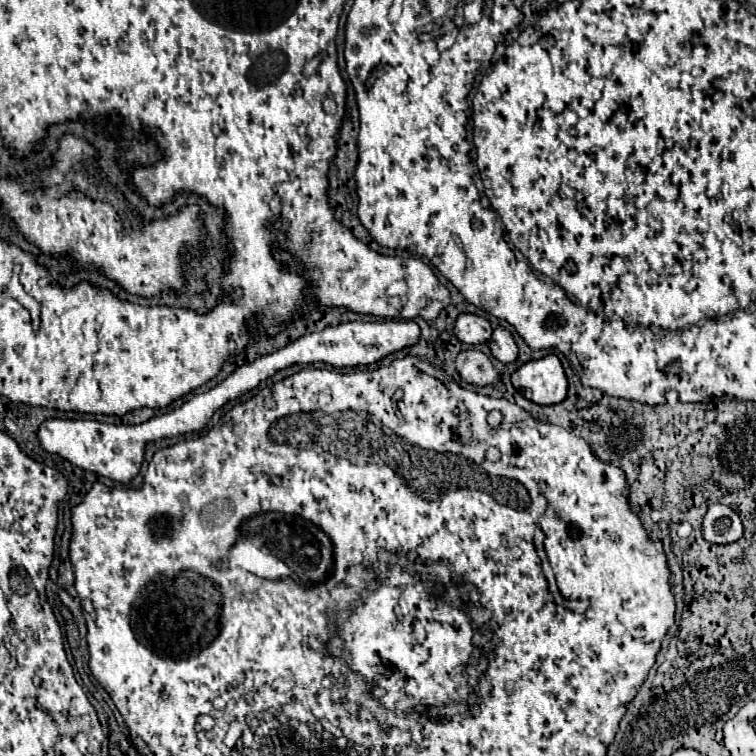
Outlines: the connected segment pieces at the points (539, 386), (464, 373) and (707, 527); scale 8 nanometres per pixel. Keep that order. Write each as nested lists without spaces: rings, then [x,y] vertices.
[[[555,354],[531,360],[511,374],[515,390],[535,404],[559,404],[567,396],[567,378]]]
[[[463,350],[457,354],[455,368],[467,384],[487,386],[497,380],[497,370],[493,368],[489,356],[481,350]]]
[[[723,504],[709,506],[703,520],[703,538],[711,544],[731,544],[743,538],[743,524],[739,514]]]

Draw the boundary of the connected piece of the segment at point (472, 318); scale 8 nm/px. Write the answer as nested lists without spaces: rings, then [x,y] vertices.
[[[459,314],[455,322],[455,336],[465,344],[483,344],[491,338],[491,324],[489,320],[477,316],[477,314]]]

